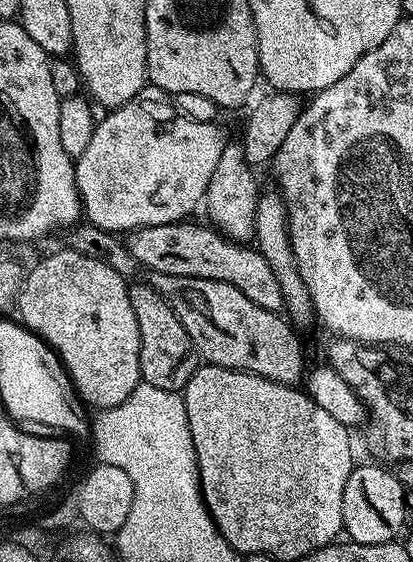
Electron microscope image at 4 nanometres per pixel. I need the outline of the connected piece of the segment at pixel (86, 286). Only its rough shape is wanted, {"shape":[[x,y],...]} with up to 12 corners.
{"shape":[[63,249],[18,318],[95,409],[138,387],[129,283]]}

